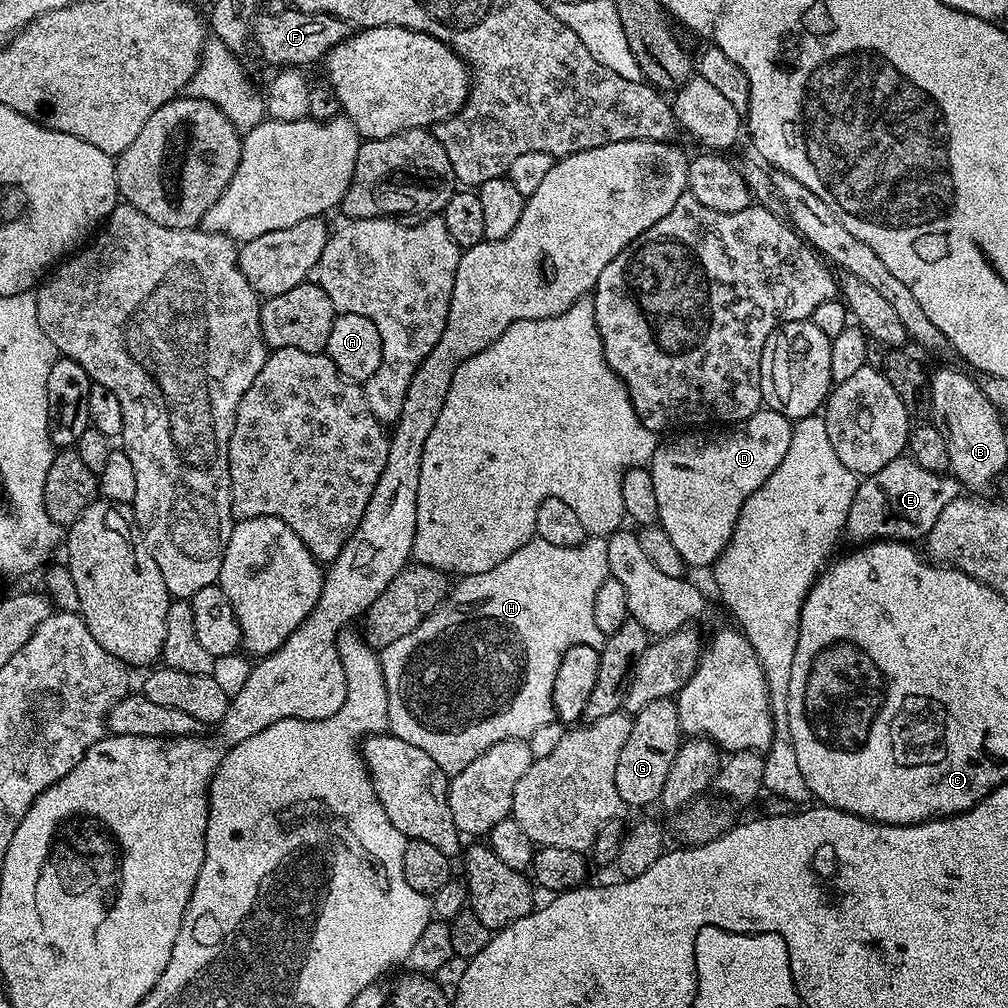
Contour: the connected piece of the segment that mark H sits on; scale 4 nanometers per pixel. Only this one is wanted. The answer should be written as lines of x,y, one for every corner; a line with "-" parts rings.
533,538
518,546
518,550
514,550
514,554
506,558
506,562
498,562
494,570
459,577
439,608
434,609
418,627
410,630
410,634
398,638
398,642
394,642
379,653
382,674
386,682
388,726
391,735
402,738
402,742
410,742
410,746
418,746
418,750
426,750
426,754
430,754
430,758
438,762
440,769
447,772
449,777
453,777
466,770
466,766
470,766
470,762
474,762
478,754
490,750
490,746
503,740
528,740
539,728
553,723
556,714
552,705
554,674
558,674
558,662
562,662
562,654
566,654
570,646
579,644
598,649
604,647
606,632
605,629
600,629
600,624
596,621
596,595
599,594
604,580
609,579
607,545
607,539
604,538
585,538
580,544
567,548

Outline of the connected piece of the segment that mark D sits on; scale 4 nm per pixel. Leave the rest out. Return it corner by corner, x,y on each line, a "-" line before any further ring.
768,406
761,407
750,418
719,430
688,430
685,436
657,443
650,471
654,478
654,495
658,497
658,524
669,535
674,549
678,550
683,563
707,569
726,550
734,534
734,526
746,498
754,494
778,470
786,450
790,450
793,421

